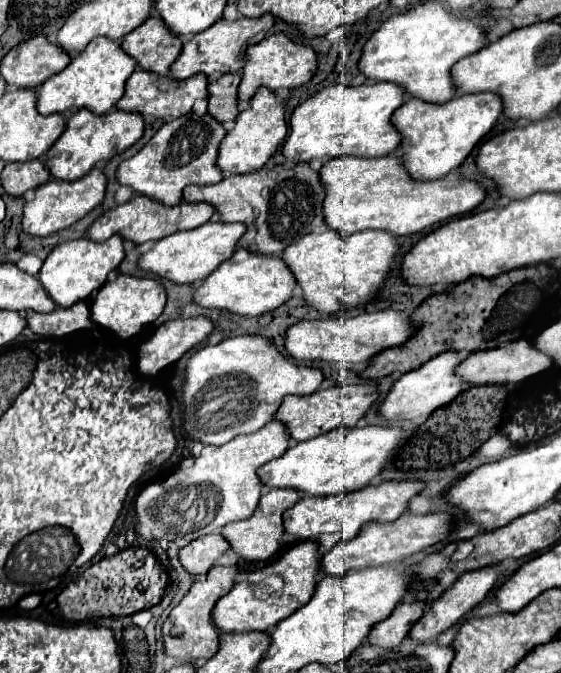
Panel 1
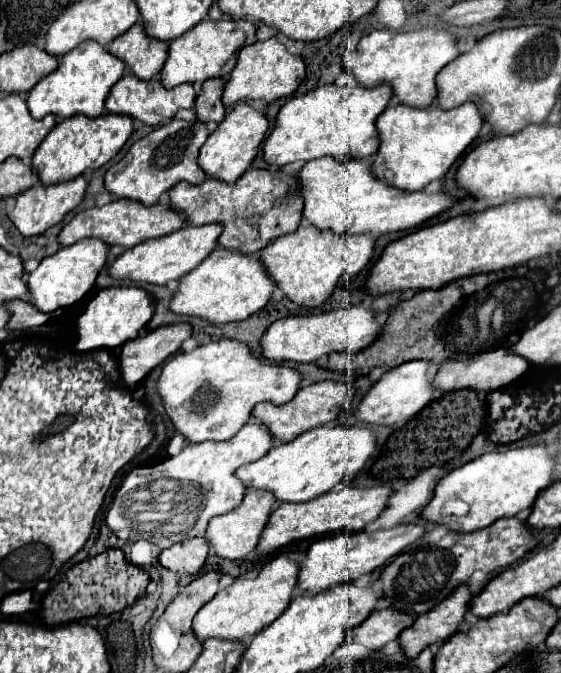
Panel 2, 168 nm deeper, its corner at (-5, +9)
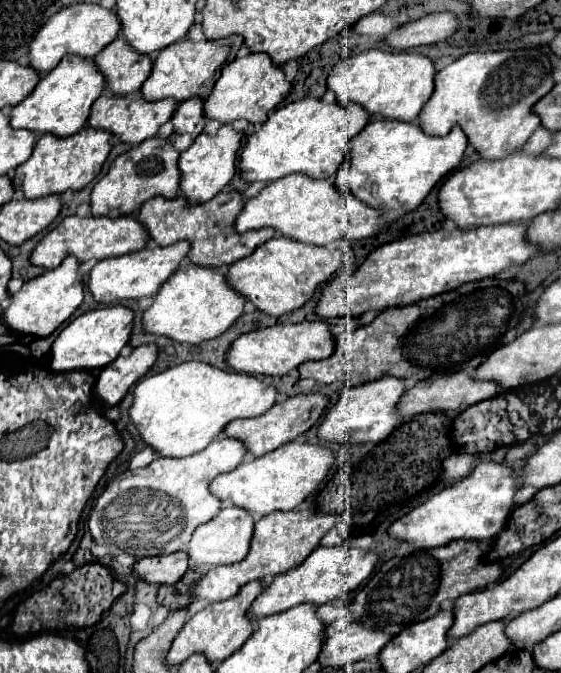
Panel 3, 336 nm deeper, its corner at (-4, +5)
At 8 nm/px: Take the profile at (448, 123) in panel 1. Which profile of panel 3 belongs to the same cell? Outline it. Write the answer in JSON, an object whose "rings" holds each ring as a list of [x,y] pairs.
{"rings":[[[377,117],[349,143],[351,159],[337,173],[337,187],[343,193],[349,193],[375,209],[399,209],[399,207],[415,209],[447,173],[459,167],[465,149],[467,149],[467,135],[459,125],[453,127],[451,133],[443,137],[433,137],[423,133],[423,129],[419,129],[417,123],[401,123],[395,119]]]}

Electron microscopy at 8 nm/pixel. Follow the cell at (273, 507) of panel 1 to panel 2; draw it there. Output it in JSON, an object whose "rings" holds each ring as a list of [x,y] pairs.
{"rings":[[[252,489],[252,491],[248,491],[244,495],[242,503],[234,511],[210,519],[204,537],[206,537],[208,545],[210,545],[210,549],[214,551],[214,555],[218,555],[222,559],[236,559],[236,561],[248,559],[254,553],[258,537],[260,537],[260,533],[262,533],[274,505],[276,505],[276,501],[270,497],[270,493]]]}

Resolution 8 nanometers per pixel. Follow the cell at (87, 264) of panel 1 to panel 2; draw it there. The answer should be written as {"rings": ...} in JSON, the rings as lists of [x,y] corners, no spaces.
{"rings":[[[82,239],[74,247],[72,245],[64,247],[54,255],[42,259],[38,269],[32,271],[26,281],[30,305],[34,305],[42,313],[52,313],[56,309],[66,309],[76,305],[94,287],[98,273],[106,265],[106,253],[108,253],[108,245],[102,245],[102,241]]]}

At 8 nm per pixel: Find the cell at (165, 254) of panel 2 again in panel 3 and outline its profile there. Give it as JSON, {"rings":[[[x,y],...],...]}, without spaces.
{"rings":[[[179,241],[169,247],[149,245],[141,251],[121,255],[117,259],[103,259],[91,269],[87,285],[99,303],[115,303],[115,301],[123,301],[123,299],[149,297],[149,295],[157,293],[157,285],[161,285],[161,281],[165,281],[165,277],[173,275],[173,269],[177,269],[177,265],[181,265],[181,261],[185,259],[185,253],[189,253],[189,243]]]}

